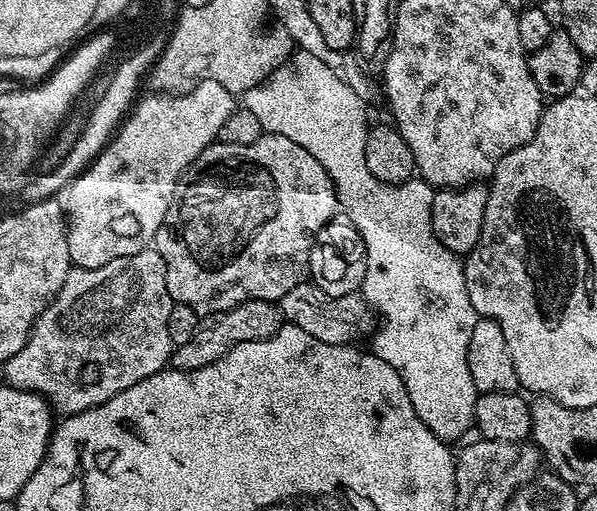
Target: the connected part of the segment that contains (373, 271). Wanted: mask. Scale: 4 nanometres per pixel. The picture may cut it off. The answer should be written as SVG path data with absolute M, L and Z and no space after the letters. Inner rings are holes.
M300 50L294 51L288 62L274 70L266 80L251 86L244 92L243 107L251 114L255 114L255 118L259 118L259 126L265 132L279 134L283 138L291 138L291 142L299 142L299 146L303 146L303 150L307 150L307 154L311 154L311 158L318 160L323 166L323 170L327 170L327 174L337 191L337 203L343 209L345 217L355 226L355 230L359 230L367 250L367 274L363 278L359 292L379 317L379 327L371 336L371 339L373 339L371 351L379 358L383 358L383 362L387 362L387 366L391 366L399 374L399 378L407 390L407 398L411 398L411 406L415 406L415 414L419 414L421 421L441 440L454 442L453 440L459 439L468 428L472 429L475 424L473 415L475 414L475 402L479 393L471 378L471 370L467 362L467 350L471 346L471 330L475 330L475 322L479 317L475 306L471 306L471 298L467 298L465 265L462 257L451 250L447 250L437 240L437 235L433 229L433 219L431 218L431 206L433 205L435 191L433 185L426 184L420 178L408 180L405 184L384 184L379 182L379 178L375 178L375 174L371 174L371 170L367 170L365 147L367 146L367 134L371 124L370 121L365 121L366 101L361 100L359 94L355 94L355 90L351 90L351 86L347 86L347 82L343 82L343 78L339 78L339 74L335 74L335 70L331 70L331 66L323 66L323 62L319 62L319 58L315 58L315 54L307 54Z

